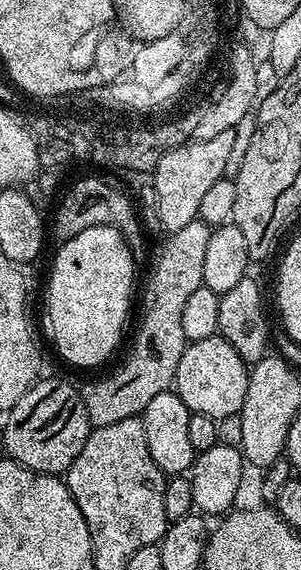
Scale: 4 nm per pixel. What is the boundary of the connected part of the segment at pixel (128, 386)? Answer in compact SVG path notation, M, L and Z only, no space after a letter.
M197 218L189 222L189 226L181 226L181 230L162 237L163 245L156 250L155 257L151 260L151 269L147 272L147 285L143 288L143 317L139 320L139 329L136 330L135 341L131 344L131 353L124 358L123 365L116 372L109 373L104 380L95 380L92 384L82 385L83 405L94 427L109 426L113 422L139 416L156 394L168 391L174 385L177 362L181 362L181 354L189 343L181 326L181 314L185 311L185 301L189 299L189 294L203 287L205 250L209 246L211 229L212 225Z

